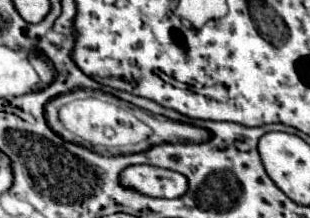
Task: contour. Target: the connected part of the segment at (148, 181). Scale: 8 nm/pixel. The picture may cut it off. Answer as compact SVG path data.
M132 165L122 173L122 185L130 185L152 197L182 197L188 191L188 179L182 173L158 169L152 165Z

